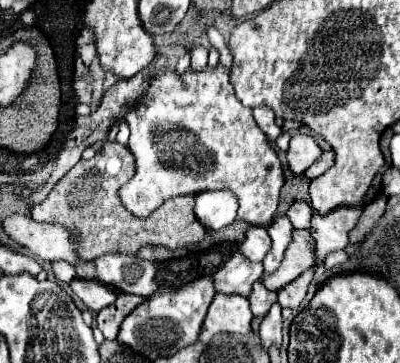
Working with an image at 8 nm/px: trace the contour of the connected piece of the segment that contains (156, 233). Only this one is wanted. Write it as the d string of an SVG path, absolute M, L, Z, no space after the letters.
M106 143L92 159L82 159L74 169L70 169L48 193L48 197L32 207L30 215L34 221L56 221L74 229L82 241L78 247L82 261L92 261L98 255L106 255L108 251L136 255L136 251L144 245L180 249L200 243L206 229L194 217L194 195L166 199L166 203L162 203L162 207L152 211L152 215L146 219L138 219L122 207L118 191L128 183L128 179L134 177L134 171L136 163L130 149L118 143Z

